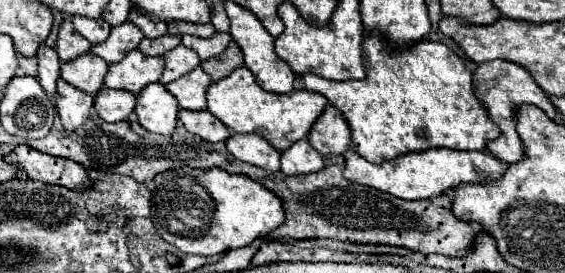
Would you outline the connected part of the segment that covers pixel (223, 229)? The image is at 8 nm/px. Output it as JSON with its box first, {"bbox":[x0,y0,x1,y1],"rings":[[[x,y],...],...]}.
{"bbox":[151,169,285,255],"rings":[[[177,169],[165,171],[155,177],[155,191],[151,195],[151,219],[157,233],[183,253],[191,255],[219,255],[237,247],[245,247],[251,241],[269,235],[285,219],[281,201],[273,197],[263,185],[245,175],[231,175],[223,169]]]}

